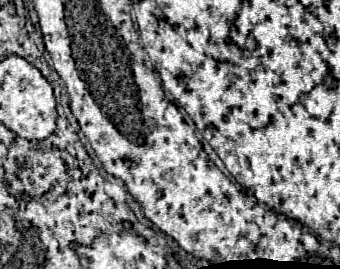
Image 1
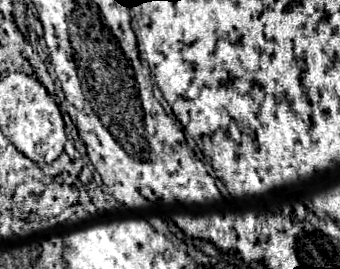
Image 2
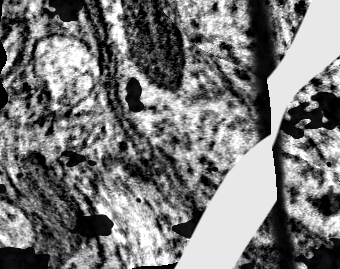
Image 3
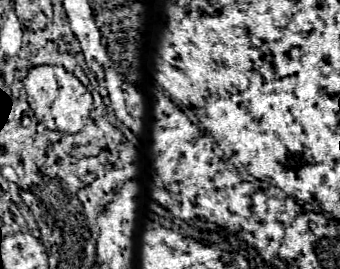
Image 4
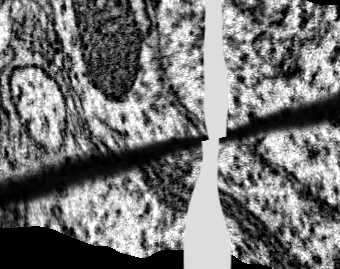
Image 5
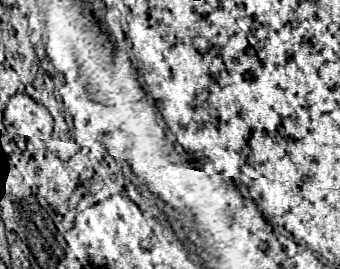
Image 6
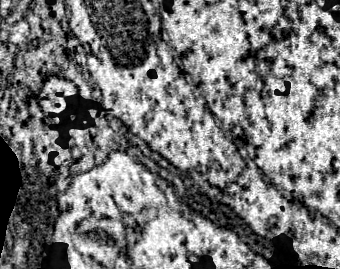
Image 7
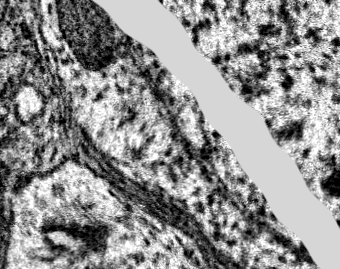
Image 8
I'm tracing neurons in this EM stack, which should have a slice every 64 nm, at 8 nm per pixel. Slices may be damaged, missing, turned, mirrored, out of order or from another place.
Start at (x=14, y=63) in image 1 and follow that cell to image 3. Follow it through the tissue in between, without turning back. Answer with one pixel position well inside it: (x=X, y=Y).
(x=71, y=74)

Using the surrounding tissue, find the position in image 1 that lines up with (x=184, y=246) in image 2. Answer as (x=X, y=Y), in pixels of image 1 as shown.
(x=185, y=259)

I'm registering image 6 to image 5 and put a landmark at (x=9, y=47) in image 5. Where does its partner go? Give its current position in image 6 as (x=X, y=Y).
(x=0, y=69)

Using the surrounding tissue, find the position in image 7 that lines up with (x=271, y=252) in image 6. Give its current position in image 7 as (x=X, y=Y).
(x=280, y=221)

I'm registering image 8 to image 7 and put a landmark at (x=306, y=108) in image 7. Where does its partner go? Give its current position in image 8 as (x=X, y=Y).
(x=306, y=95)

